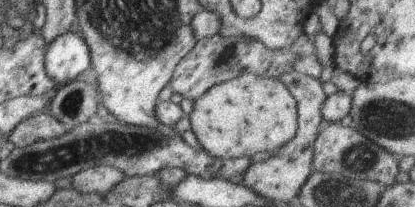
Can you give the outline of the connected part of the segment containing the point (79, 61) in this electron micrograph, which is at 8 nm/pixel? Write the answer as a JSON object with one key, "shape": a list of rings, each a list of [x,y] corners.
{"shape":[[[77,26],[47,45],[44,67],[56,86],[76,80],[90,63],[89,46]]]}

